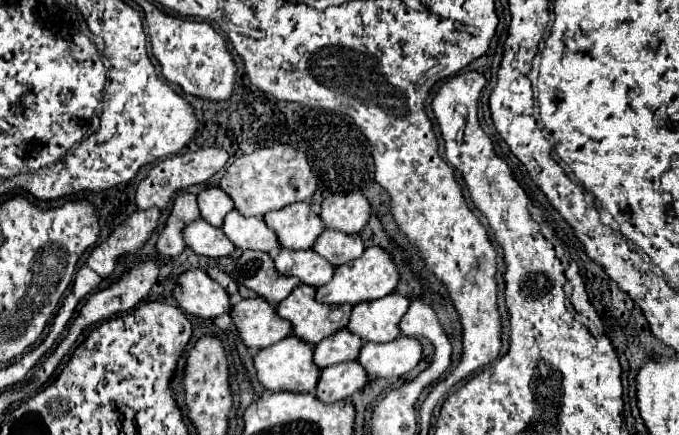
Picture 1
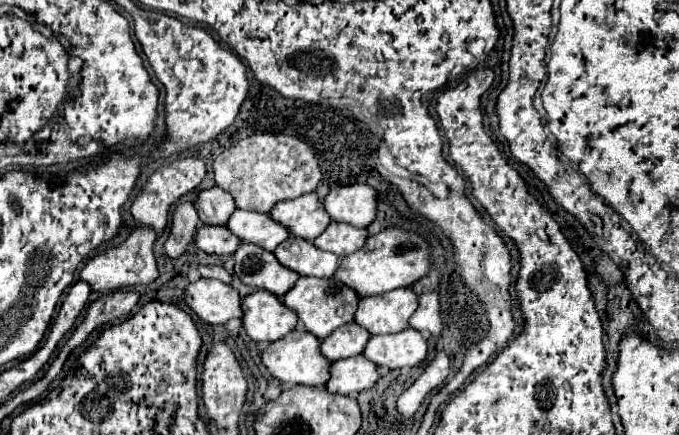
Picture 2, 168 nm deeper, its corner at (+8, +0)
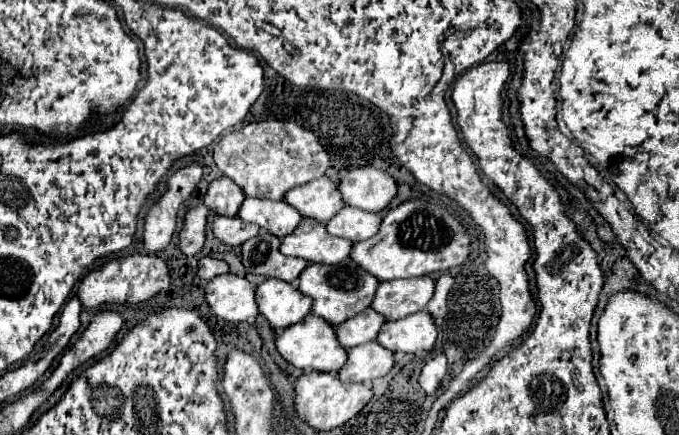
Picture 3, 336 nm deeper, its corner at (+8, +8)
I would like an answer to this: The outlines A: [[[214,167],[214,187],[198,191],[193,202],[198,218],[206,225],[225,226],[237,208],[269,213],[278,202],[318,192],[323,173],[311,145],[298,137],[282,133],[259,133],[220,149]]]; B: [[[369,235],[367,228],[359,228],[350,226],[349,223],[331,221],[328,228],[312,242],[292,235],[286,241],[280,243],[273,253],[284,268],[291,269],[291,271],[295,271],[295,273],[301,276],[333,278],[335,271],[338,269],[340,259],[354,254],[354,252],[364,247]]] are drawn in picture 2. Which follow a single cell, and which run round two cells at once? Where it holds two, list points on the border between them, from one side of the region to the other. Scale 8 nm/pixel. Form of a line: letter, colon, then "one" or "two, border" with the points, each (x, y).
A: two, border (216, 186), (225, 190), (237, 207)
B: two, border (310, 242), (319, 249), (331, 252), (339, 259)

